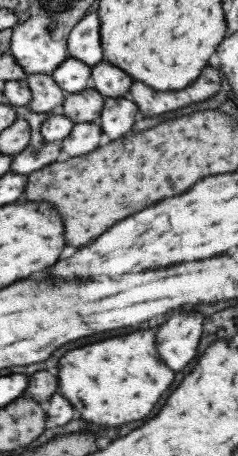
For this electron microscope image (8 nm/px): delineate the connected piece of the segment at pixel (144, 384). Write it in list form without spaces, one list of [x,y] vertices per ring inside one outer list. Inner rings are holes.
[[[150,330],[102,340],[66,352],[58,362],[58,394],[80,412],[84,422],[118,428],[144,418],[170,386],[172,372],[160,362]]]

